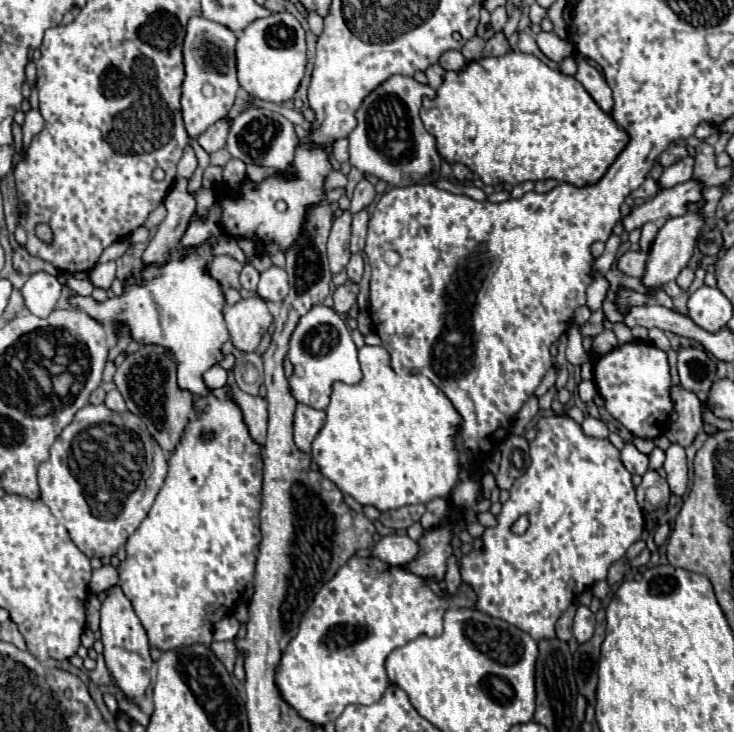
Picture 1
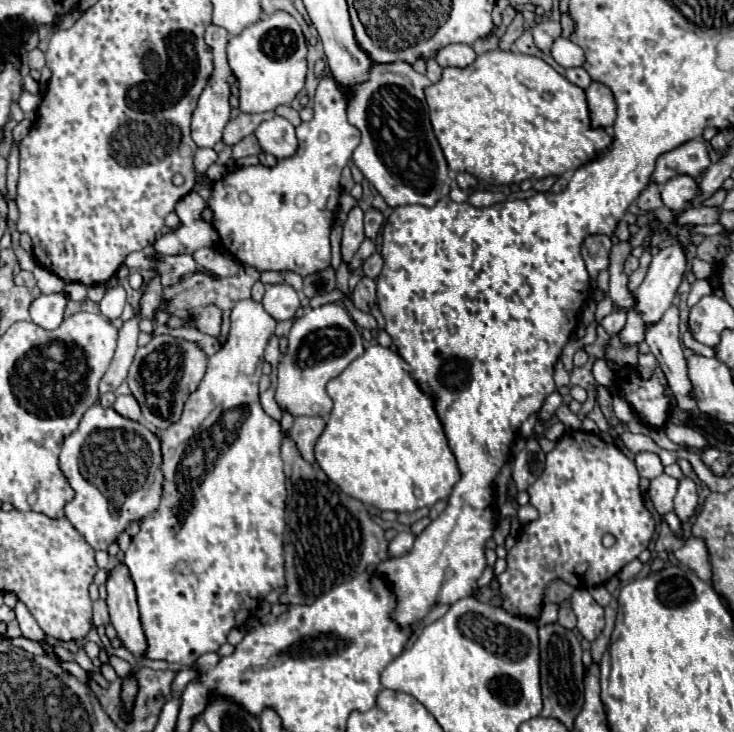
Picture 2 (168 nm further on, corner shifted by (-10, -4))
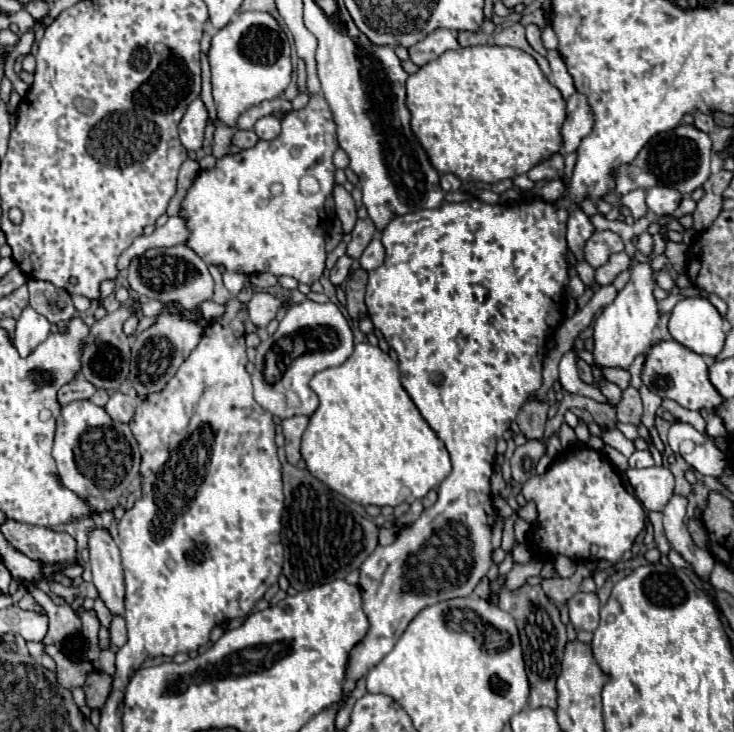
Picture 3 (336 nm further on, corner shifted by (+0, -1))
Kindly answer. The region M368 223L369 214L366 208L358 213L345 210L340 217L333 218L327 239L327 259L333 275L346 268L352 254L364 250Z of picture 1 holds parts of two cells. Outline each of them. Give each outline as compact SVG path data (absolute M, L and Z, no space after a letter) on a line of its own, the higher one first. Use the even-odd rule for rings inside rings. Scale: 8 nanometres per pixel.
M366 208L358 213L353 213L351 221L351 252L361 253L364 250L369 214Z
M345 210L340 217L333 218L333 225L327 239L327 259L330 272L336 275L348 264L351 252L351 221L353 213Z

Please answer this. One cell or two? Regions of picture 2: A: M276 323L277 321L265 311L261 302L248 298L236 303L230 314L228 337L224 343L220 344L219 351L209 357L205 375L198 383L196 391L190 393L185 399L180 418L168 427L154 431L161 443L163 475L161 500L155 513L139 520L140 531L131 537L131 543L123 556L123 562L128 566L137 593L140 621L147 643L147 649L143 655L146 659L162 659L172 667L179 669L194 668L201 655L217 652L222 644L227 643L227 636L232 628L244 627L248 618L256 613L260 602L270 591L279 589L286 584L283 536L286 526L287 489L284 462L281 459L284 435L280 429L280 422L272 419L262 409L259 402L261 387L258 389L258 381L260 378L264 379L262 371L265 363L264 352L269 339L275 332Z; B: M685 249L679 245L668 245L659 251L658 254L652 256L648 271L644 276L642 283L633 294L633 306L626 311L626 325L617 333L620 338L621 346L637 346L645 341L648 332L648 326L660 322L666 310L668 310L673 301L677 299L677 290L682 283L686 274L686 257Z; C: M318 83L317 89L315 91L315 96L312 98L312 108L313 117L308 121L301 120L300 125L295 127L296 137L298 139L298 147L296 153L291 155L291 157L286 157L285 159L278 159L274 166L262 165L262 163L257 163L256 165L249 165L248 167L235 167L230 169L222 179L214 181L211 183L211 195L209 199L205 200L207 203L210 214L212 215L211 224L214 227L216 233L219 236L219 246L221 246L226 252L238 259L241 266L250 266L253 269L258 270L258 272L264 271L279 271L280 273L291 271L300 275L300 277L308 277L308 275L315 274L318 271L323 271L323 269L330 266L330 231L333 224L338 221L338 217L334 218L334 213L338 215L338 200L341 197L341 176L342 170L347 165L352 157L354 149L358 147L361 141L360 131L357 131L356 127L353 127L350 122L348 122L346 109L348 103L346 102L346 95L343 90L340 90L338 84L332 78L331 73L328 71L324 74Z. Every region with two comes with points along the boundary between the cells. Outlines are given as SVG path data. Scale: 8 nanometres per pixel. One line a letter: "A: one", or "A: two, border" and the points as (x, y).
A: one
B: one
C: one

